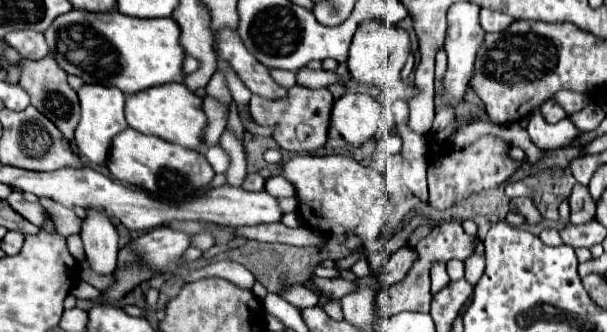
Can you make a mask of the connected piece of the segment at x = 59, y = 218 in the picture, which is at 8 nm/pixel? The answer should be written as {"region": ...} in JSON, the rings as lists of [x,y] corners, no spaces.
{"region":[[[39,199],[39,203],[53,211],[53,219],[55,219],[55,227],[57,227],[59,235],[63,235],[63,237],[79,235],[83,219],[77,217],[73,209],[67,209],[63,205],[55,205],[55,201],[47,201],[47,199]]]}

